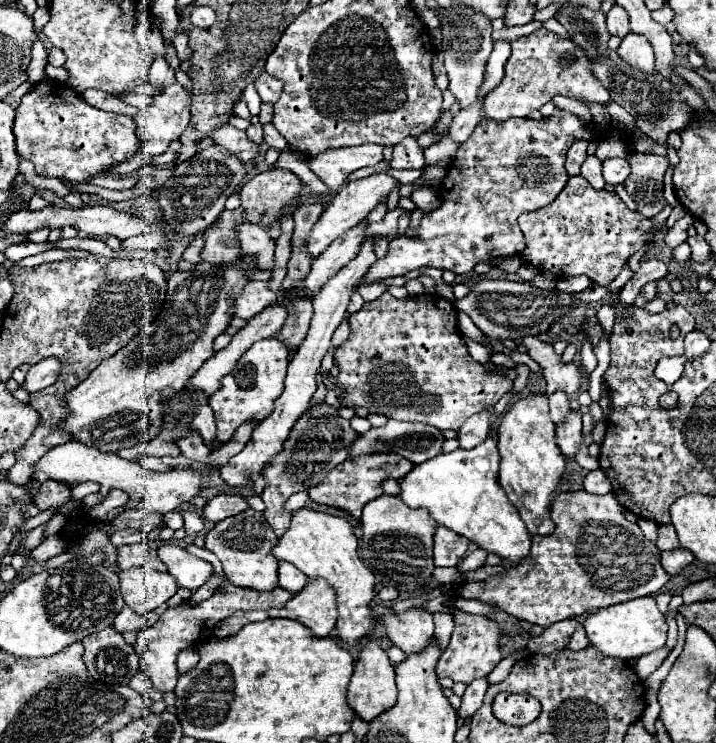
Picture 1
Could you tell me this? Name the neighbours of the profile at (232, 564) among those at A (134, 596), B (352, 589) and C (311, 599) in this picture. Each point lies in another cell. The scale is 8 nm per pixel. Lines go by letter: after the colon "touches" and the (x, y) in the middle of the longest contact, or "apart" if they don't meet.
A: apart
B: touches (273, 552)
C: apart

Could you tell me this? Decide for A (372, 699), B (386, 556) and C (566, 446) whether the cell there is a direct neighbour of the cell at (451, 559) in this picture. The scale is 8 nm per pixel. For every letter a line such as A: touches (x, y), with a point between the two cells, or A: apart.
A: apart
B: touches (432, 546)
C: apart

